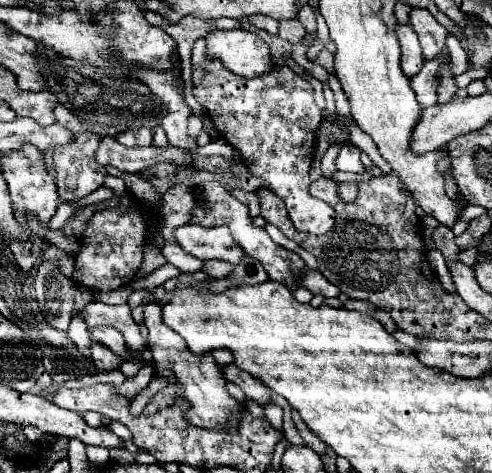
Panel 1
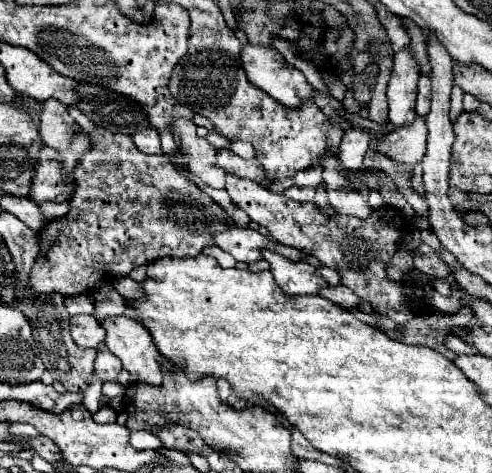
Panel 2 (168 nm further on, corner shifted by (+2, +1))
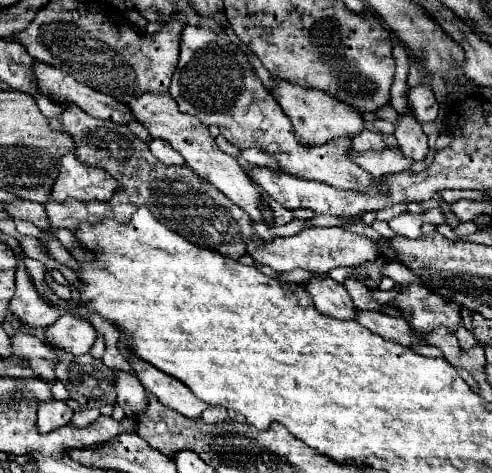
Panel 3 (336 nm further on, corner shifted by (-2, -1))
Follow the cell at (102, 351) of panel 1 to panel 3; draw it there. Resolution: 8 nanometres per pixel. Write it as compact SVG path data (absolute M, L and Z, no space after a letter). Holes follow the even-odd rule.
M114 369L114 389L116 389L116 395L118 395L116 403L124 409L124 413L128 417L138 417L144 411L148 397L146 397L146 391L140 385L136 375Z

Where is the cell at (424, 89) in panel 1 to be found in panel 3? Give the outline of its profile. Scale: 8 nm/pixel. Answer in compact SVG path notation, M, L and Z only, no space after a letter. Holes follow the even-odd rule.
M418 85L408 91L408 103L414 109L414 115L420 123L434 121L438 115L438 101L428 85Z

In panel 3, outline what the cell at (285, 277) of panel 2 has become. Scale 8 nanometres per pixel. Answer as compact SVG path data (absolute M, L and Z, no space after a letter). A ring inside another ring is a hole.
M312 275L310 281L302 283L308 293L314 299L314 305L320 313L334 317L334 319L352 319L354 317L354 303L350 299L350 295L346 293L344 285L336 283L330 277L320 277L320 275Z

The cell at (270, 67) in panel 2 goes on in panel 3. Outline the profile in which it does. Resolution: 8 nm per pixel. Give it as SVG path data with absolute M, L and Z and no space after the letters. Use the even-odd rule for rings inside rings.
M274 77L274 87L270 89L270 93L274 99L278 99L280 107L290 117L296 137L304 145L322 145L334 137L356 135L364 129L364 121L360 113L356 113L356 109L352 109L350 105L342 105L342 101L336 101L324 91L302 89L300 85L292 85L290 81L280 81L278 77Z

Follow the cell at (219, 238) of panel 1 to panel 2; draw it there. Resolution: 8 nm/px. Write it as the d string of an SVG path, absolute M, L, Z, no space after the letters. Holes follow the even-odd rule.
M232 227L232 229L224 231L224 233L216 233L214 241L222 251L232 253L236 261L246 261L246 263L260 261L264 249L280 253L282 257L286 257L290 261L302 261L306 257L306 251L302 251L298 247L280 245L280 243L268 239L266 235L254 231L254 229Z

